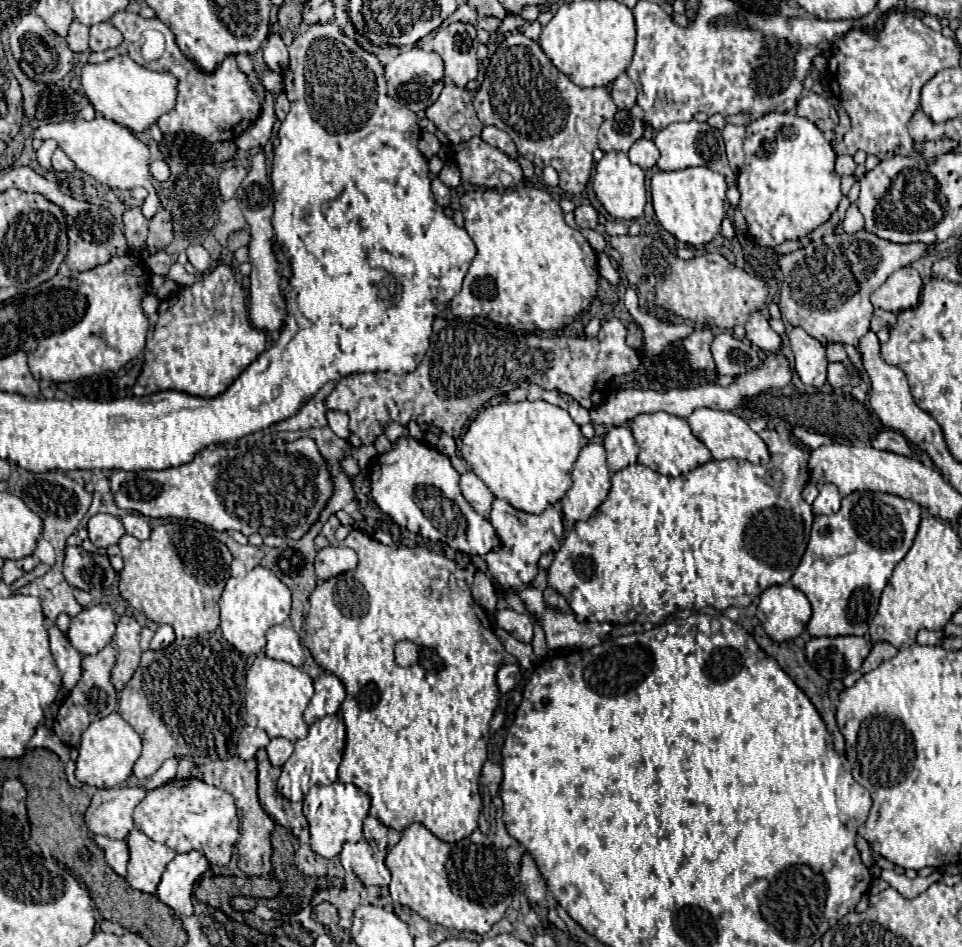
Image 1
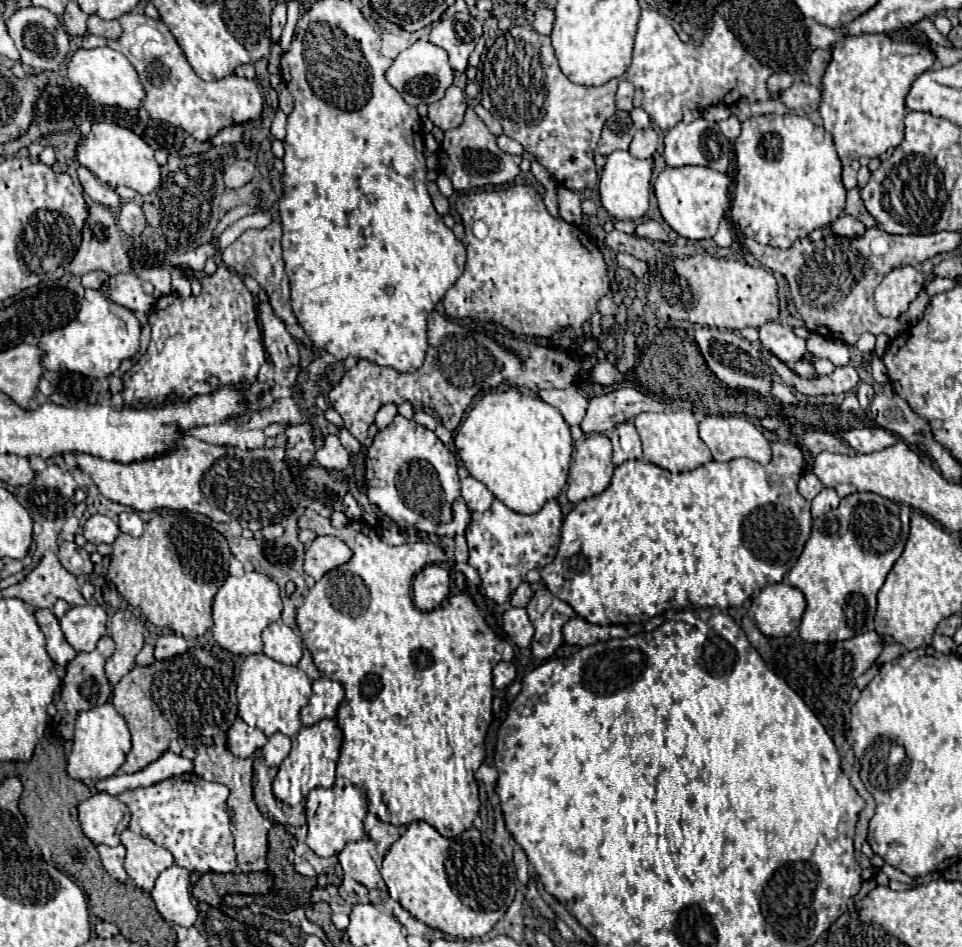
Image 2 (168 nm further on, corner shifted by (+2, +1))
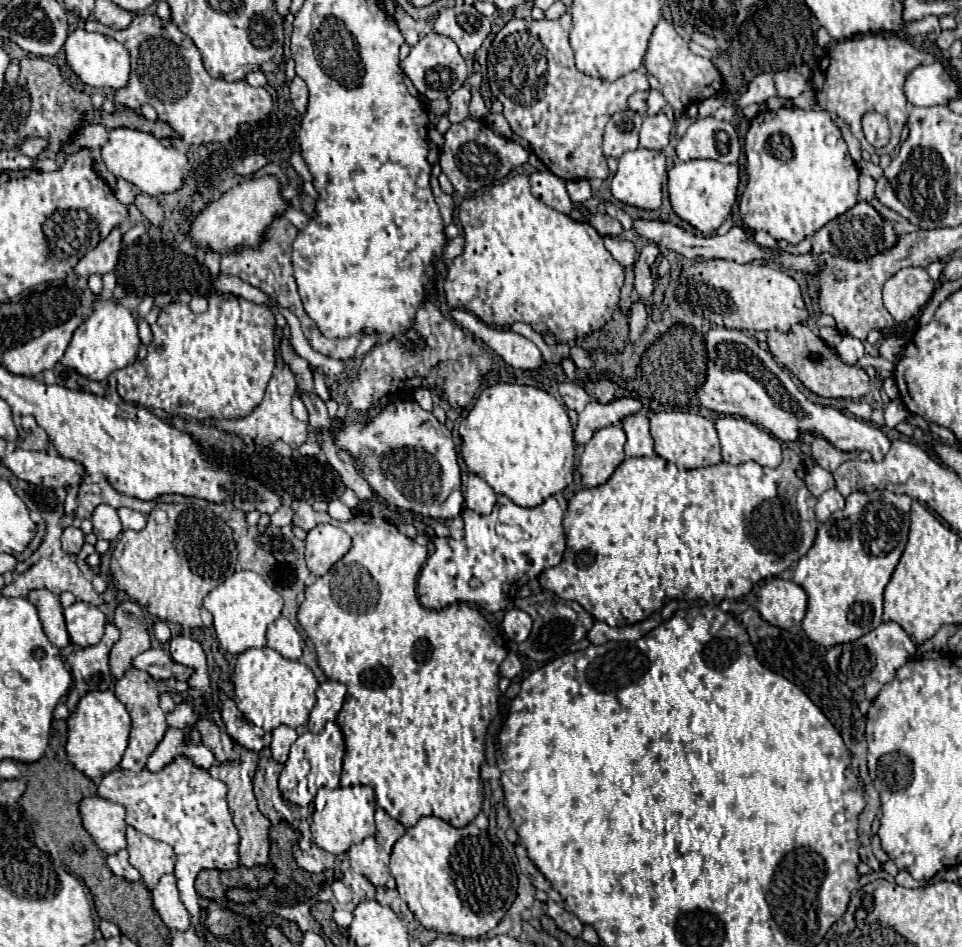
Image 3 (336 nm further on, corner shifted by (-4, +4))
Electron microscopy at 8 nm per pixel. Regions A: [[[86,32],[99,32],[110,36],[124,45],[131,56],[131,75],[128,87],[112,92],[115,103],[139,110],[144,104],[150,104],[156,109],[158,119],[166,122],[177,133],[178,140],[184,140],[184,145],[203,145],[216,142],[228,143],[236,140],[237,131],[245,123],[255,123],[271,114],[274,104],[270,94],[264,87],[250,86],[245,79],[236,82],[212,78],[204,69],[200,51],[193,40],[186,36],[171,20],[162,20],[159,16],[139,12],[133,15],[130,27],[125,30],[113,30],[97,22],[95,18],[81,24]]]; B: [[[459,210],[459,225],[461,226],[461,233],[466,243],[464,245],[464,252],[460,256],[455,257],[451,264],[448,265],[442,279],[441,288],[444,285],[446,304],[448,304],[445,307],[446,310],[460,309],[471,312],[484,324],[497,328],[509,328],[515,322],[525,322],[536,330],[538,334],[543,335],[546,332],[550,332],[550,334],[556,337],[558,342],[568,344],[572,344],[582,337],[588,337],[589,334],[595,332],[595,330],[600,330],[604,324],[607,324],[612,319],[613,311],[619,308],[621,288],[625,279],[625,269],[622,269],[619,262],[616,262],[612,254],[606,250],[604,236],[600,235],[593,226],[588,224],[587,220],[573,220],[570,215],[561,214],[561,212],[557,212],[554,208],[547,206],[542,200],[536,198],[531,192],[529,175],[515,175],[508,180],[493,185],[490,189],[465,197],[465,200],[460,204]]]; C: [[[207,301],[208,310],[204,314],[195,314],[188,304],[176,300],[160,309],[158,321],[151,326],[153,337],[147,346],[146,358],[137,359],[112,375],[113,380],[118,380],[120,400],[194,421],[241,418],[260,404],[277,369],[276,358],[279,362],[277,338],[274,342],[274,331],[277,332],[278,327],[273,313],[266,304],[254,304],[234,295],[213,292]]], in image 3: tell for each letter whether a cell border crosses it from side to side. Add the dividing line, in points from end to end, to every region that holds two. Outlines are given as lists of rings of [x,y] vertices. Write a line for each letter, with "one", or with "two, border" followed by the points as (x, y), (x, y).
A: one
B: one
C: one

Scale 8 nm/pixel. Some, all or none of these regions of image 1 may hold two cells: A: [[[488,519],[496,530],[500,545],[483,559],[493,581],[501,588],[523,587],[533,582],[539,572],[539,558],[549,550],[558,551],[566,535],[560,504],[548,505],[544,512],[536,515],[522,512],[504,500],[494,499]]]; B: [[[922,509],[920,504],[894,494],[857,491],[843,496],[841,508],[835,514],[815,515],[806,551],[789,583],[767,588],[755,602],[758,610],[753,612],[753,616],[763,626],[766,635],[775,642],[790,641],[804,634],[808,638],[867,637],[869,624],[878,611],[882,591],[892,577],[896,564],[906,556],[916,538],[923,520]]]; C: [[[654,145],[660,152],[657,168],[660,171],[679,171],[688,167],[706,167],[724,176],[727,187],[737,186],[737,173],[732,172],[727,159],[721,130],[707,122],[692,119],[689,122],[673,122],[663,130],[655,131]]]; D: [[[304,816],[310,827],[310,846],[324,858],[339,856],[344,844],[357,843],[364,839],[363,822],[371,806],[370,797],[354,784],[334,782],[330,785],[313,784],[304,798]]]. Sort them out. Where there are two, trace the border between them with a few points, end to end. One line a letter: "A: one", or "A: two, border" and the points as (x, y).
A: one
B: two, border (789, 583), (797, 587), (809, 602), (811, 615), (804, 627), (806, 633)
C: one
D: one

